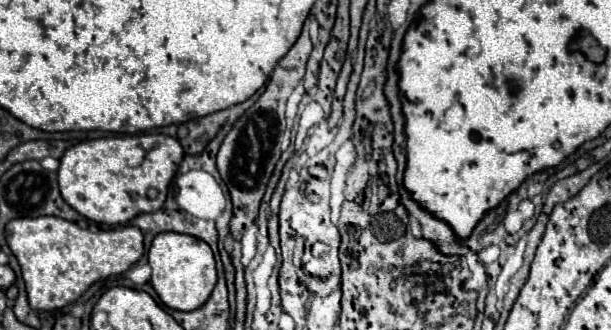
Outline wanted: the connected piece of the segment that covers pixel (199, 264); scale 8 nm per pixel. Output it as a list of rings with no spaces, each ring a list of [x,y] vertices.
[[[161,232],[155,236],[151,248],[149,248],[149,266],[153,268],[151,286],[157,292],[159,300],[181,312],[197,310],[203,306],[215,284],[217,284],[217,268],[215,268],[215,256],[207,242],[179,232]]]

